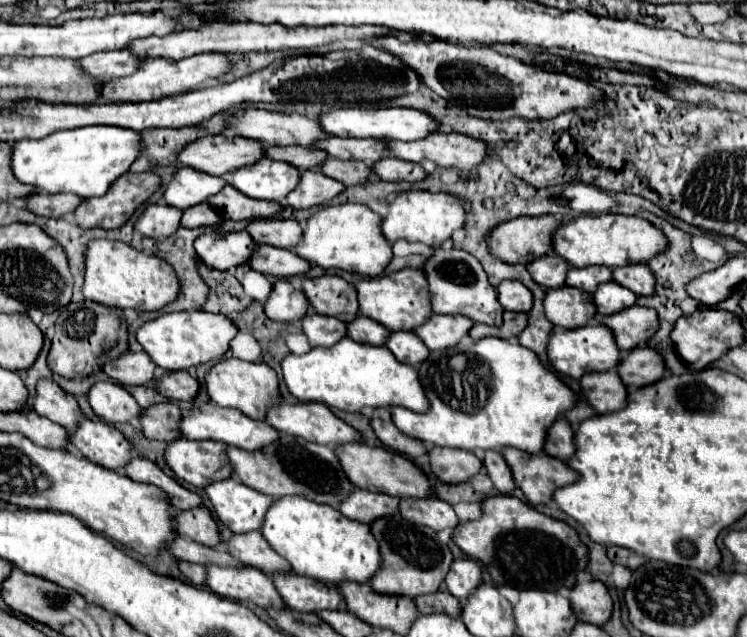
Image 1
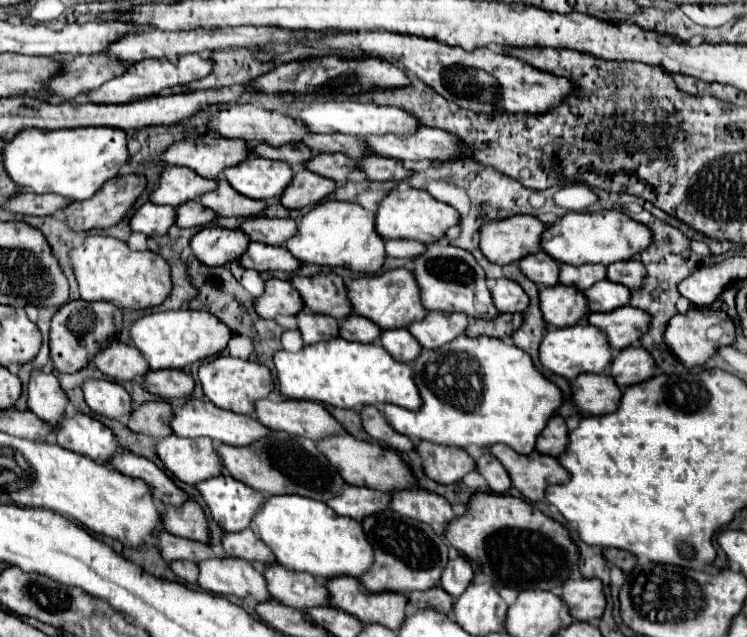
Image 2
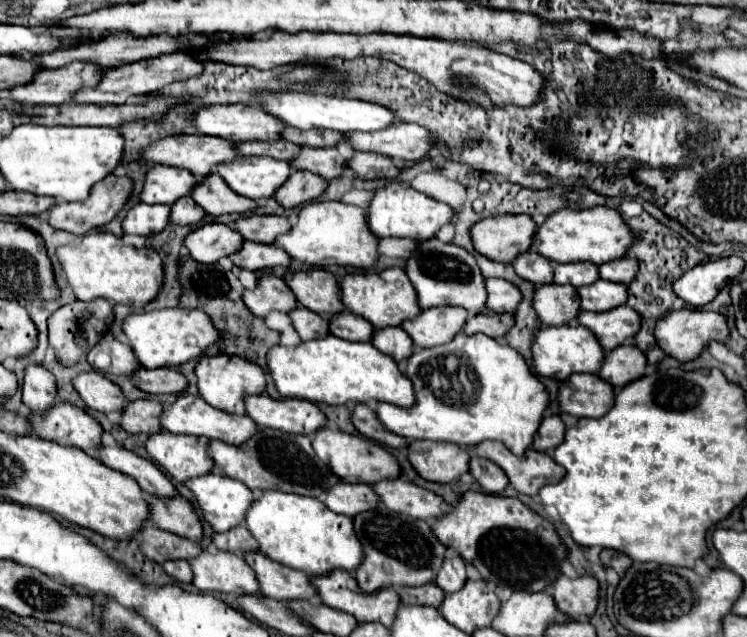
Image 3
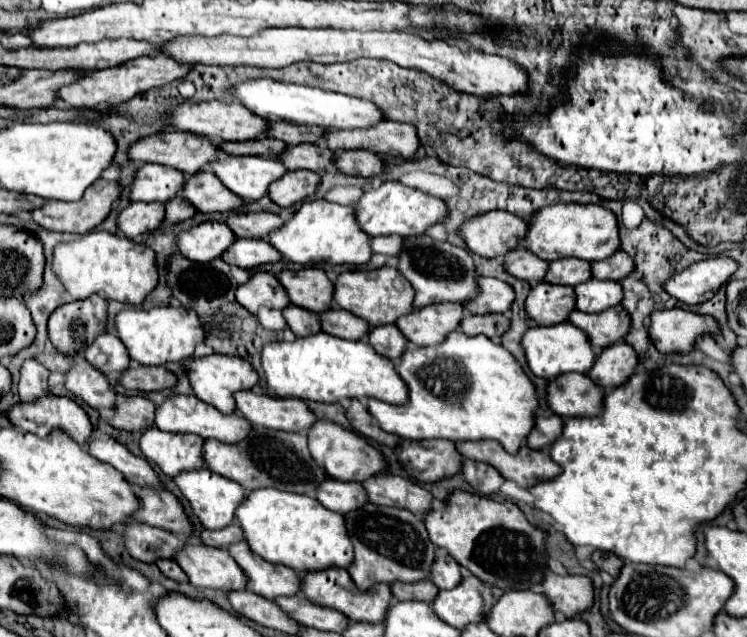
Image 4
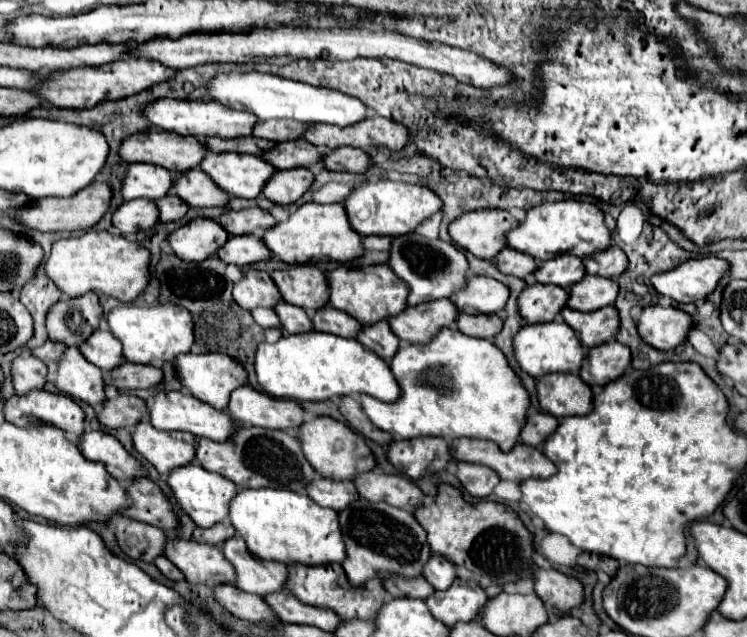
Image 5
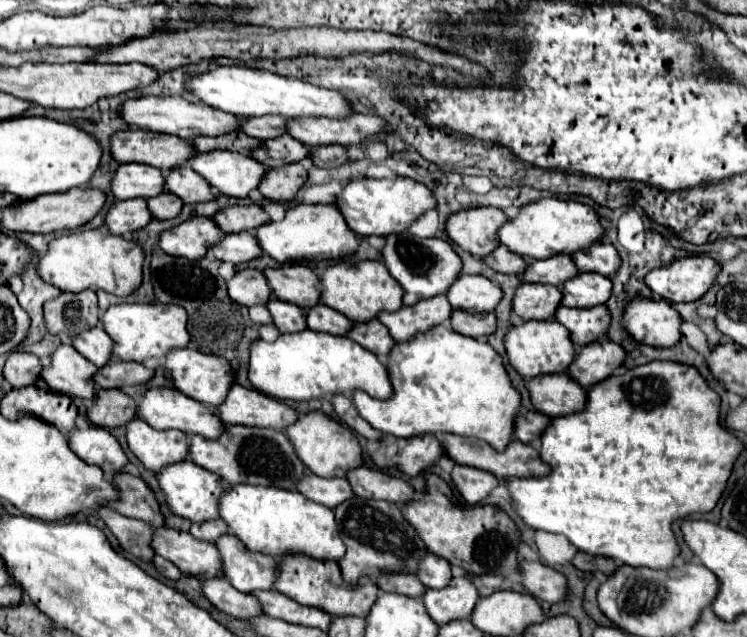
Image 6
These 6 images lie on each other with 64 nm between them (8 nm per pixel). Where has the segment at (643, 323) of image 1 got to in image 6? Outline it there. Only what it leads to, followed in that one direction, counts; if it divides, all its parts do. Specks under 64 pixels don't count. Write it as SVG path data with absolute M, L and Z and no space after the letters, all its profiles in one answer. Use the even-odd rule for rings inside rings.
M560 306L556 310L556 320L564 324L570 330L572 342L576 348L588 346L588 342L596 342L598 338L606 336L608 324L610 324L610 312L606 306L594 306L594 308L566 308Z

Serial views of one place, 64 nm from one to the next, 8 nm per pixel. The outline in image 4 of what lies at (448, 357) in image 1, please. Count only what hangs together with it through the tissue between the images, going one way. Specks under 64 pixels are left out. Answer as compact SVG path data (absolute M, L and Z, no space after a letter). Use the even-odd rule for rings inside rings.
M460 328L448 334L446 342L438 346L418 348L408 346L402 358L396 362L396 370L410 388L410 400L404 406L392 406L380 400L368 400L370 414L378 420L380 428L406 440L444 438L452 442L470 440L498 440L506 452L516 454L526 442L528 432L534 428L534 414L538 410L536 386L524 374L514 356L500 344L486 336L466 336Z

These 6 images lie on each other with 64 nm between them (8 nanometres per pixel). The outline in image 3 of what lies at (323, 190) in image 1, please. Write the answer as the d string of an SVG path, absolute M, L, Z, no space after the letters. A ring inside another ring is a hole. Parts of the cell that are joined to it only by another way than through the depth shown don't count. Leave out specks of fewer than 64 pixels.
M298 170L290 174L290 178L278 188L274 198L284 208L296 208L300 204L316 200L326 188L328 188L328 180L324 180L322 176L306 170Z

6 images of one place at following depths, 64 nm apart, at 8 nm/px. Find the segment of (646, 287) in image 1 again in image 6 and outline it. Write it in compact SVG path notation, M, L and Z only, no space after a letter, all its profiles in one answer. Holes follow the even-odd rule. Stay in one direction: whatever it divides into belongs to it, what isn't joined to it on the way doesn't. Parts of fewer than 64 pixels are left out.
M596 242L588 250L580 250L572 254L580 272L598 272L604 276L612 276L616 268L620 268L620 254L610 242Z

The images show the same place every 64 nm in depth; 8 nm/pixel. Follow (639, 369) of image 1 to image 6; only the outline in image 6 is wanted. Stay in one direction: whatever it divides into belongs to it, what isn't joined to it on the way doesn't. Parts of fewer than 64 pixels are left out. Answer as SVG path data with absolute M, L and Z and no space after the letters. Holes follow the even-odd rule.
M608 338L592 342L578 350L576 360L570 366L570 376L584 388L592 388L600 380L606 380L624 362L624 348Z

